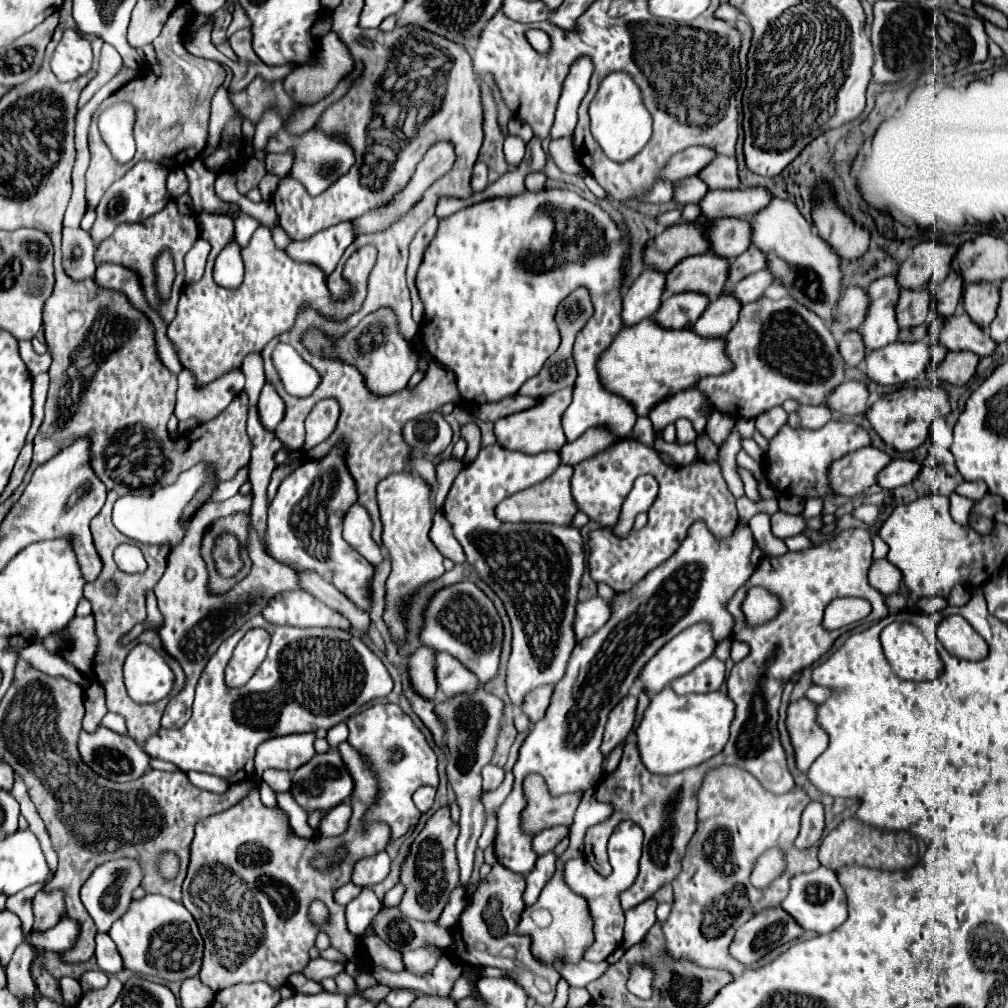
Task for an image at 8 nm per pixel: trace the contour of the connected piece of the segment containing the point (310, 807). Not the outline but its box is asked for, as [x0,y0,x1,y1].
[290,752,352,812]

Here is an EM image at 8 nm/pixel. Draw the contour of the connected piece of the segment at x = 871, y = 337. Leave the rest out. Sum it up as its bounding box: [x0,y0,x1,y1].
[858,276,898,350]

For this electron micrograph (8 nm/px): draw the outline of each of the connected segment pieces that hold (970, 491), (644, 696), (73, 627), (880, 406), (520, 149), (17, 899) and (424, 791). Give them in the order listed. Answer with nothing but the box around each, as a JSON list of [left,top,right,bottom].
[[956,480,988,500],[630,690,650,734],[43,614,98,690],[866,388,950,452],[504,136,524,166],[6,882,42,930],[414,788,436,814]]

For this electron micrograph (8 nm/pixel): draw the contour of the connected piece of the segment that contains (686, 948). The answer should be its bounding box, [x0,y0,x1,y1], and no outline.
[662,766,820,976]

